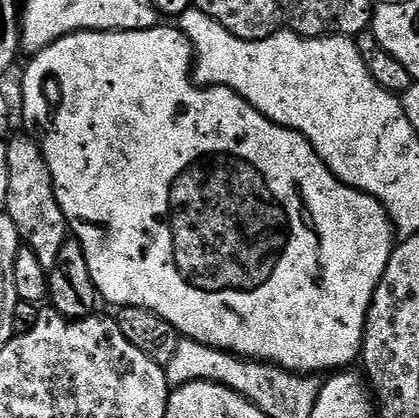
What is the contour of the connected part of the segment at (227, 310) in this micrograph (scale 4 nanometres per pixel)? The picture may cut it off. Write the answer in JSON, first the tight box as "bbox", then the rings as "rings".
{"bbox":[20,24,394,376],"rings":[[[158,24],[149,30],[81,30],[79,34],[68,34],[65,38],[59,38],[54,44],[50,44],[45,50],[39,50],[31,55],[28,67],[24,70],[24,83],[20,86],[20,106],[24,109],[24,122],[29,126],[31,133],[37,139],[42,140],[44,159],[50,168],[50,176],[54,184],[54,192],[58,204],[68,221],[68,229],[74,235],[75,241],[80,243],[86,256],[86,264],[90,268],[90,276],[96,285],[96,293],[101,299],[113,302],[113,307],[137,306],[158,312],[162,320],[170,320],[174,328],[186,338],[193,338],[196,342],[201,342],[207,346],[213,346],[219,350],[226,350],[230,354],[239,354],[241,358],[254,358],[261,362],[274,362],[284,370],[291,370],[293,374],[303,374],[305,376],[323,375],[323,370],[327,372],[340,372],[352,361],[359,359],[362,354],[364,344],[364,325],[368,322],[368,309],[372,303],[372,297],[376,291],[376,286],[382,280],[386,272],[386,264],[390,260],[394,249],[394,231],[392,221],[388,219],[388,212],[384,205],[376,198],[368,194],[363,194],[361,190],[356,190],[353,186],[347,186],[341,178],[335,178],[326,168],[326,164],[321,160],[312,145],[307,142],[298,132],[294,132],[285,126],[279,126],[276,122],[271,122],[266,116],[262,116],[251,106],[242,96],[238,96],[232,90],[227,90],[225,86],[205,86],[201,88],[194,81],[190,71],[194,66],[194,51],[188,37],[175,25],[164,26]]]}

